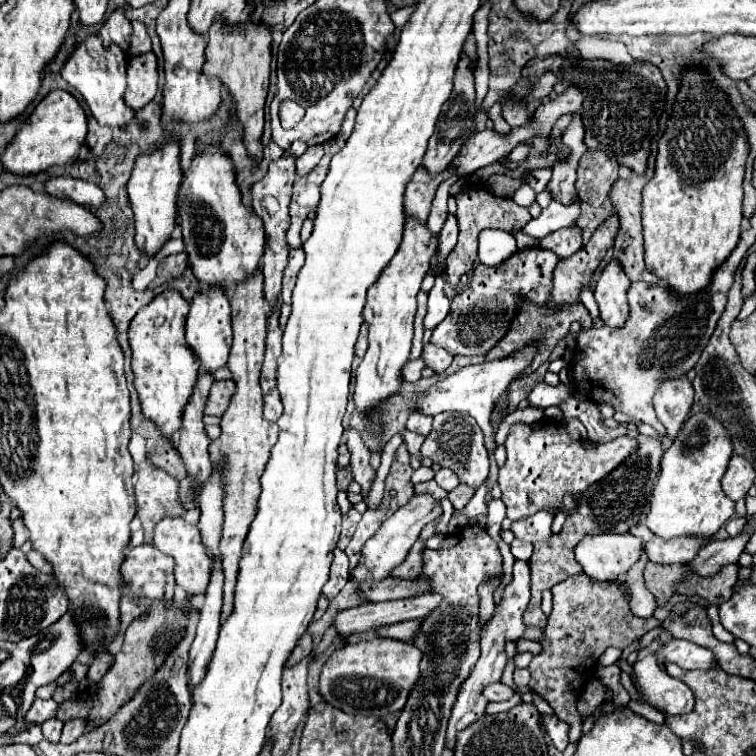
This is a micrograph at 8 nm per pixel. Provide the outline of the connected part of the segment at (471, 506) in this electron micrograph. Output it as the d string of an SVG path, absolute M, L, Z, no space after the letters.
M484 482L480 488L478 488L467 504L466 508L462 510L463 514L468 516L468 519L471 520L479 514L487 513L487 502L486 502L486 495L488 492L488 482Z

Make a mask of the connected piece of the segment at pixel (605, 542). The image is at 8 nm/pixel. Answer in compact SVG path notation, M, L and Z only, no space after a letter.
M598 534L598 536L586 536L576 546L576 560L582 564L584 574L594 580L616 580L624 576L640 558L642 554L642 540L634 534Z

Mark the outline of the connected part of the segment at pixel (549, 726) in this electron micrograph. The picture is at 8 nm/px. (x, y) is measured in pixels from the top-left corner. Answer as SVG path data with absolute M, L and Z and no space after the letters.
M542 714L542 718L540 718L540 722L546 726L546 732L548 732L548 736L552 738L554 746L556 746L560 752L564 752L566 746L568 746L568 732L570 732L570 728L566 726L566 722L562 722L562 720L554 718L554 716L544 716L544 714Z

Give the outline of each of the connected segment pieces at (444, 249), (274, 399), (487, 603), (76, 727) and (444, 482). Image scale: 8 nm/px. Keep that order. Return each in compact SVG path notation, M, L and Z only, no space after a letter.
M448 214L444 228L440 232L440 246L438 246L440 264L438 264L438 270L444 270L444 260L450 254L450 250L456 246L456 240L458 240L458 222L456 222L454 214Z
M276 388L264 396L264 416L272 422L276 422L282 416L282 400L280 400L280 394Z
M498 574L498 576L494 576L494 578L486 578L486 582L478 588L478 594L480 594L480 624L484 626L490 618L492 618L492 614L494 614L494 610L496 610L496 604L494 604L494 592L498 590L498 586L502 584L502 576L504 574Z
M80 718L70 720L70 722L64 724L64 730L62 730L62 738L60 738L60 742L62 742L62 744L72 744L74 740L78 740L78 738L82 736L84 730L86 730L84 720L80 720Z
M442 468L442 470L438 470L436 472L436 476L434 476L434 480L438 482L438 486L442 486L446 492L450 492L450 490L454 490L460 482L458 482L458 476L452 472L452 470L448 470L448 468Z

